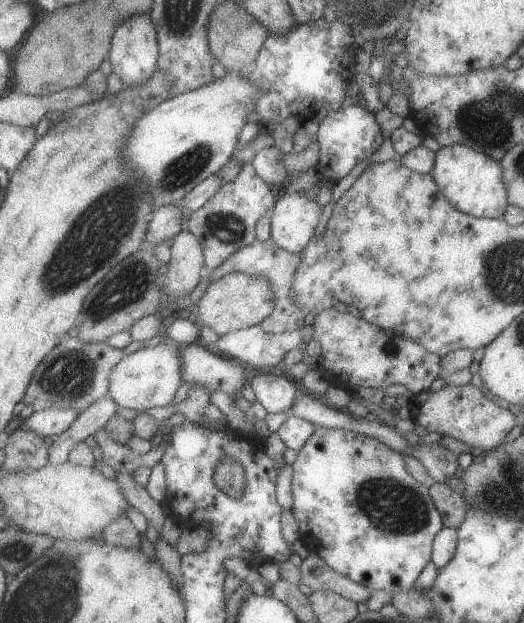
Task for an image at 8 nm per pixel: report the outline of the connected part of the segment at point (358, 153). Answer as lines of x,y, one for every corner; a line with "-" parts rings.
349,102
339,110
329,111
322,121
317,122
314,135
317,135
320,144
317,171
323,179
334,184
345,178
359,162
367,160
383,144
382,129
375,115
367,107

